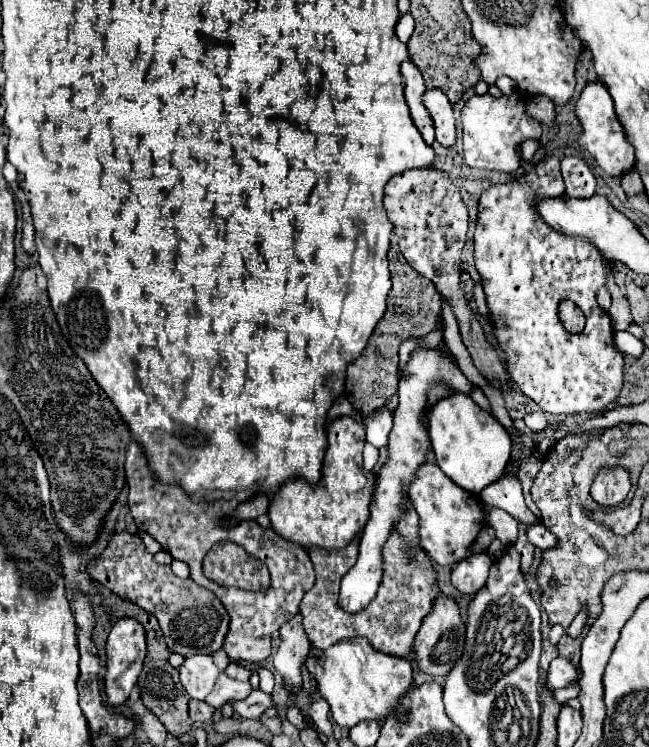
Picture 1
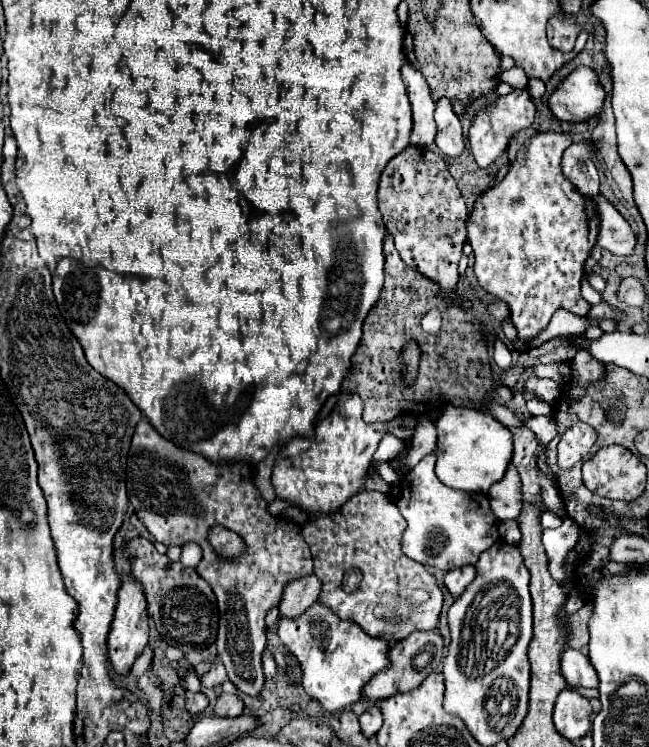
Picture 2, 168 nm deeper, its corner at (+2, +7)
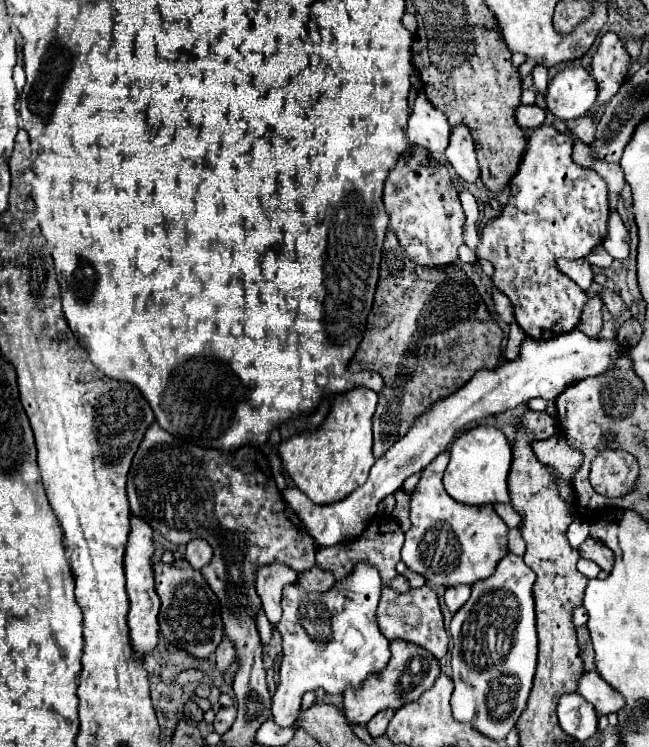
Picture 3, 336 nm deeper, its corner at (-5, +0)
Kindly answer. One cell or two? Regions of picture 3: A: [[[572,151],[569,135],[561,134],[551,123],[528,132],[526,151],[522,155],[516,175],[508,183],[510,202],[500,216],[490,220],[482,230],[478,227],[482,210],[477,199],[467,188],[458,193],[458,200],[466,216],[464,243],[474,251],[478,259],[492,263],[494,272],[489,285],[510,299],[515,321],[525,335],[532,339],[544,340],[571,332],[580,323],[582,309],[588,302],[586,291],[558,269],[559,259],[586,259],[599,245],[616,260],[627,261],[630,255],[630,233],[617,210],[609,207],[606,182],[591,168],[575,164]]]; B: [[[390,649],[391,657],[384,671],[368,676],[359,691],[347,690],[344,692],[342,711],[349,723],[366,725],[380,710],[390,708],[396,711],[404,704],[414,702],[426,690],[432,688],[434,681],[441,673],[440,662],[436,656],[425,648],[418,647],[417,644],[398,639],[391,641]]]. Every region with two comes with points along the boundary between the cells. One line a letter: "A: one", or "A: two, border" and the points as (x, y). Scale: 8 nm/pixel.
A: two, border (611, 210), (608, 214), (606, 232), (601, 245)
B: one

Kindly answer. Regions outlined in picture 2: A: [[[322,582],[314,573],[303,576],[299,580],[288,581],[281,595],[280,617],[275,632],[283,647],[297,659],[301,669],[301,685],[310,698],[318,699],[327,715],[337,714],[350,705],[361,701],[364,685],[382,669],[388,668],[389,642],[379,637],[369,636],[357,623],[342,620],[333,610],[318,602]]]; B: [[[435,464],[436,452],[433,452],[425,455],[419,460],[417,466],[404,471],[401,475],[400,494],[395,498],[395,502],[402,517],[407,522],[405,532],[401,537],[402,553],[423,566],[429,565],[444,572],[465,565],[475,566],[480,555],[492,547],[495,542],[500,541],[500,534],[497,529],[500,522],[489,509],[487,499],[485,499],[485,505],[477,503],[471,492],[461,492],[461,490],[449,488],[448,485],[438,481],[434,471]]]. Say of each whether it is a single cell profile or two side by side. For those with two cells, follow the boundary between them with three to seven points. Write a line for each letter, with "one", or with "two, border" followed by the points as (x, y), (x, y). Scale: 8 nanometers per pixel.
A: two, border (317, 602), (313, 602), (298, 616), (280, 616)
B: one

